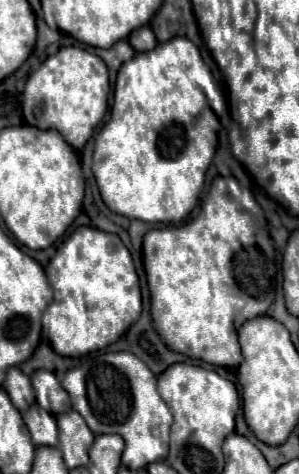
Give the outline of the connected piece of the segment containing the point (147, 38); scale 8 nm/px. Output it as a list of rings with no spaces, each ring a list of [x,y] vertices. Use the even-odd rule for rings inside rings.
[[[144,26],[144,28],[138,28],[130,34],[128,38],[130,46],[136,50],[136,52],[146,52],[146,50],[152,50],[156,46],[156,36],[154,32],[150,30],[150,26]]]

